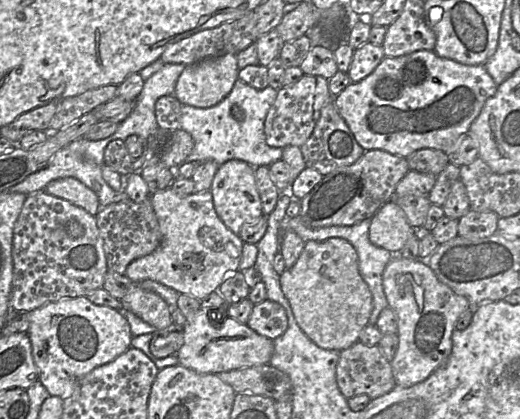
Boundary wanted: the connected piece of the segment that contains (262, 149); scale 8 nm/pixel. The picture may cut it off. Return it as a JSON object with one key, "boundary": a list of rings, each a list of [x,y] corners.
{"boundary":[[[239,78],[230,93],[218,104],[198,108],[181,104],[180,128],[193,138],[194,148],[185,162],[211,160],[221,165],[229,160],[242,160],[252,167],[267,166],[282,159],[282,149],[266,143],[265,119],[278,90],[267,86],[256,89]]]}

